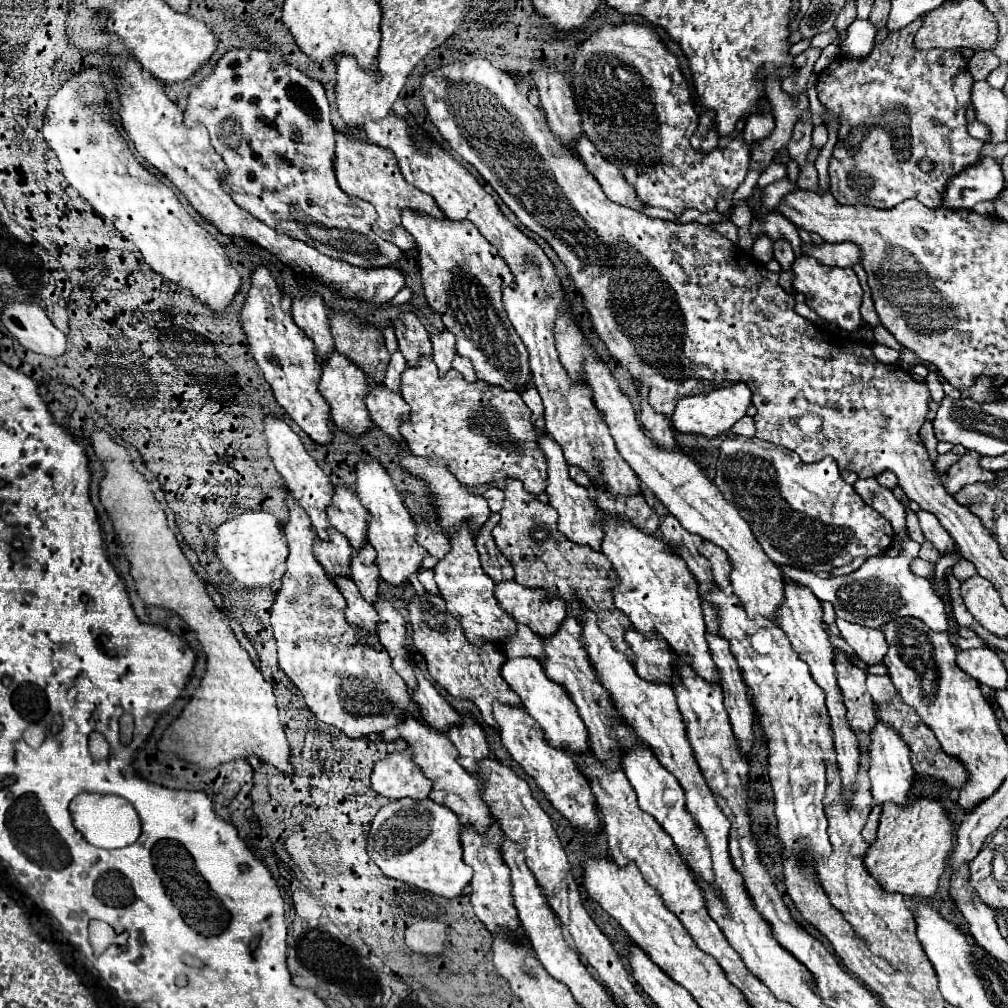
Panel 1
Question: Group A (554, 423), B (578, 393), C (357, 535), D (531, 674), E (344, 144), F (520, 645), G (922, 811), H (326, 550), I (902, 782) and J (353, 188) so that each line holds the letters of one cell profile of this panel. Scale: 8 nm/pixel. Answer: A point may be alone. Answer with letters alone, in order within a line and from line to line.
A B
C
D
E J
F
G
H
I

